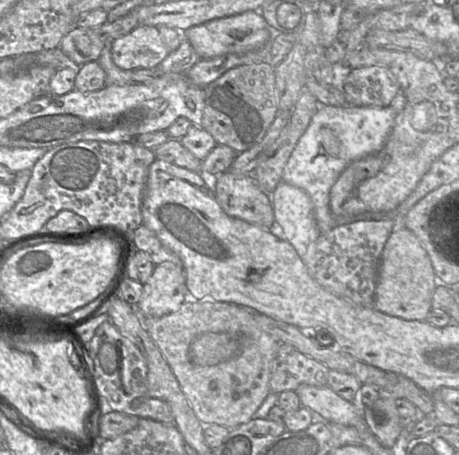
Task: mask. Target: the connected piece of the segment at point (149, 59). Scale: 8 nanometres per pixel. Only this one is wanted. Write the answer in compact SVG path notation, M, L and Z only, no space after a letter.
M138 26L112 41L112 59L123 70L156 68L169 54L155 26Z

